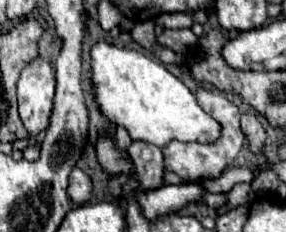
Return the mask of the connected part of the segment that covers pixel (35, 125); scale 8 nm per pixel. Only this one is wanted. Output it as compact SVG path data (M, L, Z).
M35 58L23 68L21 78L17 82L17 98L19 98L19 116L29 136L37 136L41 130L47 130L53 110L53 98L55 98L55 70L47 60Z

